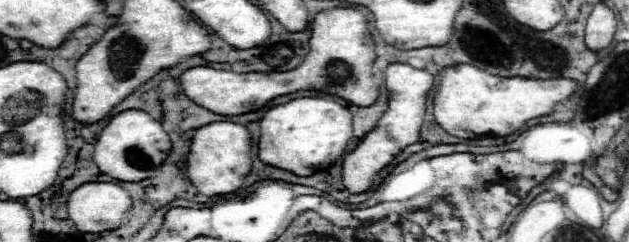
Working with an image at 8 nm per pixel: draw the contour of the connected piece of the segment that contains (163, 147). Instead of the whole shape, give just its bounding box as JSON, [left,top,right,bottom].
[94,110,172,182]

